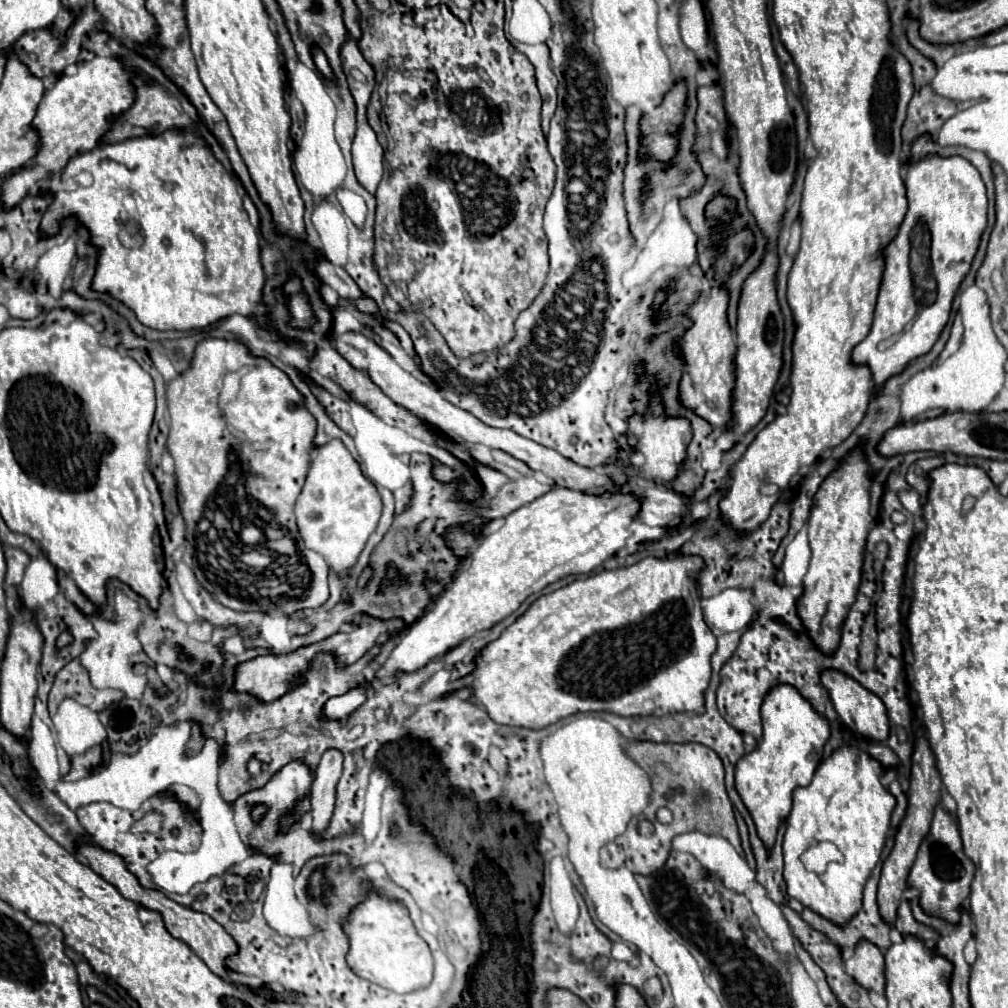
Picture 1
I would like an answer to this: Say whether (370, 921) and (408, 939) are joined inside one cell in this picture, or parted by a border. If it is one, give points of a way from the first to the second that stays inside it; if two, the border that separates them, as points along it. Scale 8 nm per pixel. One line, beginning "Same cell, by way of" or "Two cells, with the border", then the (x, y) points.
Same cell, by way of (379, 922)

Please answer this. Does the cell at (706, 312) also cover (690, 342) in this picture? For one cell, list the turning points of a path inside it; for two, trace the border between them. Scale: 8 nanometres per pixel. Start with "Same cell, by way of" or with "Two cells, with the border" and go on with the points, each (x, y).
Same cell, by way of (701, 327)

